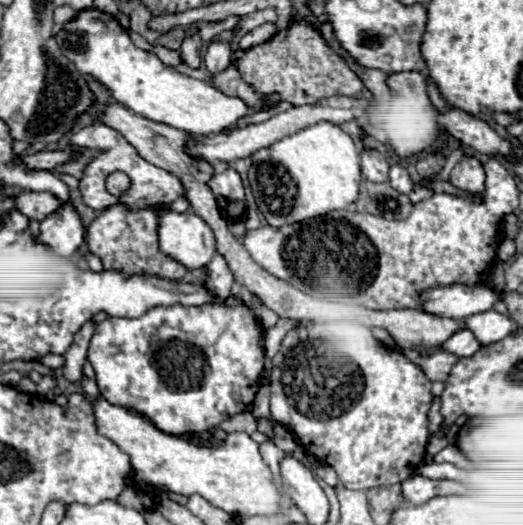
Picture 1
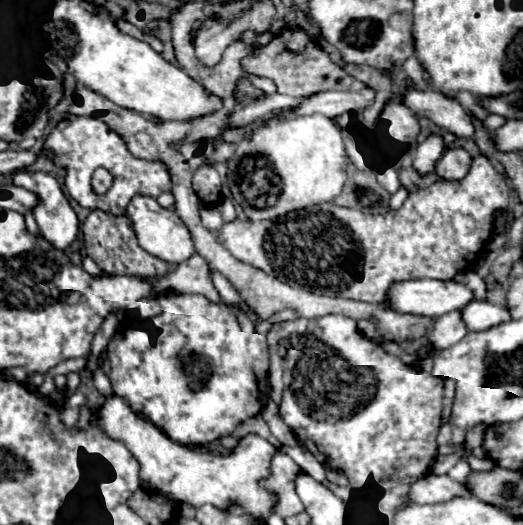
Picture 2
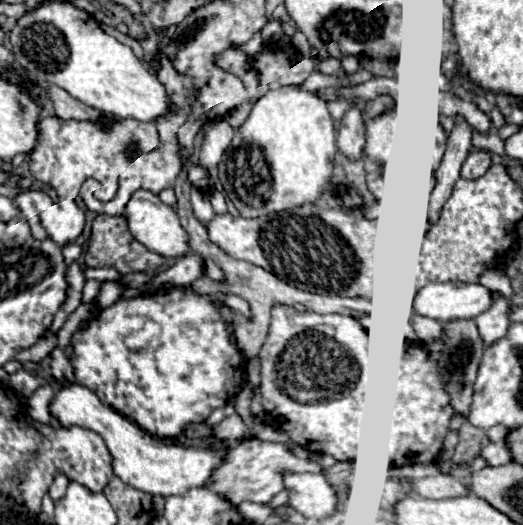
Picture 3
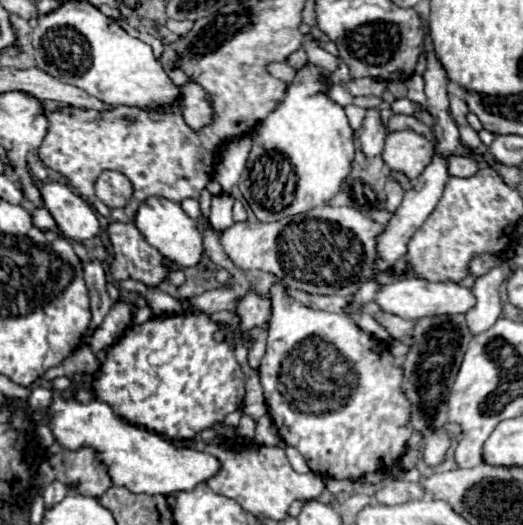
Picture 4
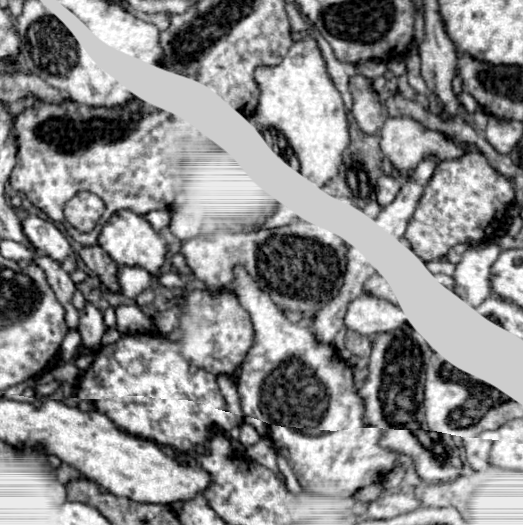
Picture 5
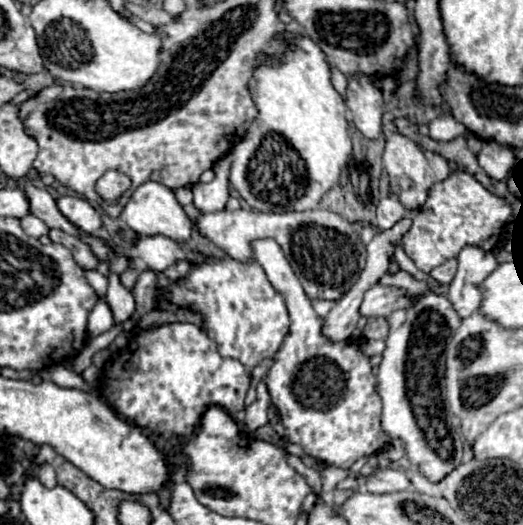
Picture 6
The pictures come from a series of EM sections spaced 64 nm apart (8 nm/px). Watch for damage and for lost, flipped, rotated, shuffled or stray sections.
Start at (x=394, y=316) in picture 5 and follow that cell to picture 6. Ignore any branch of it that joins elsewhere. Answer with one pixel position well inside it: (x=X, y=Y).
(x=379, y=301)

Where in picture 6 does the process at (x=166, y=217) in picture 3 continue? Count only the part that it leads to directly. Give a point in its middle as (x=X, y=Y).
(x=152, y=210)

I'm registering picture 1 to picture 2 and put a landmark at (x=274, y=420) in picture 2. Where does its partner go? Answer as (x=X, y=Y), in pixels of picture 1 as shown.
(x=264, y=415)

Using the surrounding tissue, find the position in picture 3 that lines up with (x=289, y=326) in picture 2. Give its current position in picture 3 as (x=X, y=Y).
(x=297, y=324)

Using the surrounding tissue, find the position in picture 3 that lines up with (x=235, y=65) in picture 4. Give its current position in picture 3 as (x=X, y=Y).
(x=205, y=63)

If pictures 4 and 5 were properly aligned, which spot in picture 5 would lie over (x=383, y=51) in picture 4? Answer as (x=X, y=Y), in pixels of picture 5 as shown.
(x=376, y=31)

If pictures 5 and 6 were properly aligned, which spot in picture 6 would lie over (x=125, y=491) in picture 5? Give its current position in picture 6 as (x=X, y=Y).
(x=117, y=483)

